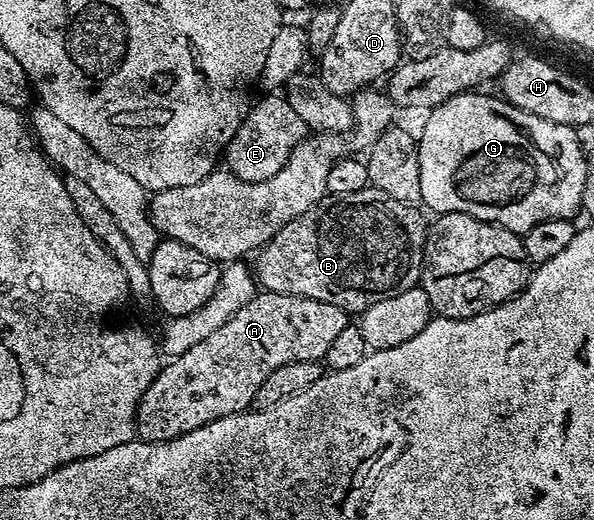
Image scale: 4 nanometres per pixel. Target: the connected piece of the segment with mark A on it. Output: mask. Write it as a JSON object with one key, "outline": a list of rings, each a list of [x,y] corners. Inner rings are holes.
{"outline":[[[261,290],[210,337],[161,366],[136,406],[137,436],[146,443],[171,441],[210,421],[249,410],[258,385],[274,369],[290,365],[290,361],[323,360],[330,341],[349,325],[349,312],[338,305]]]}

